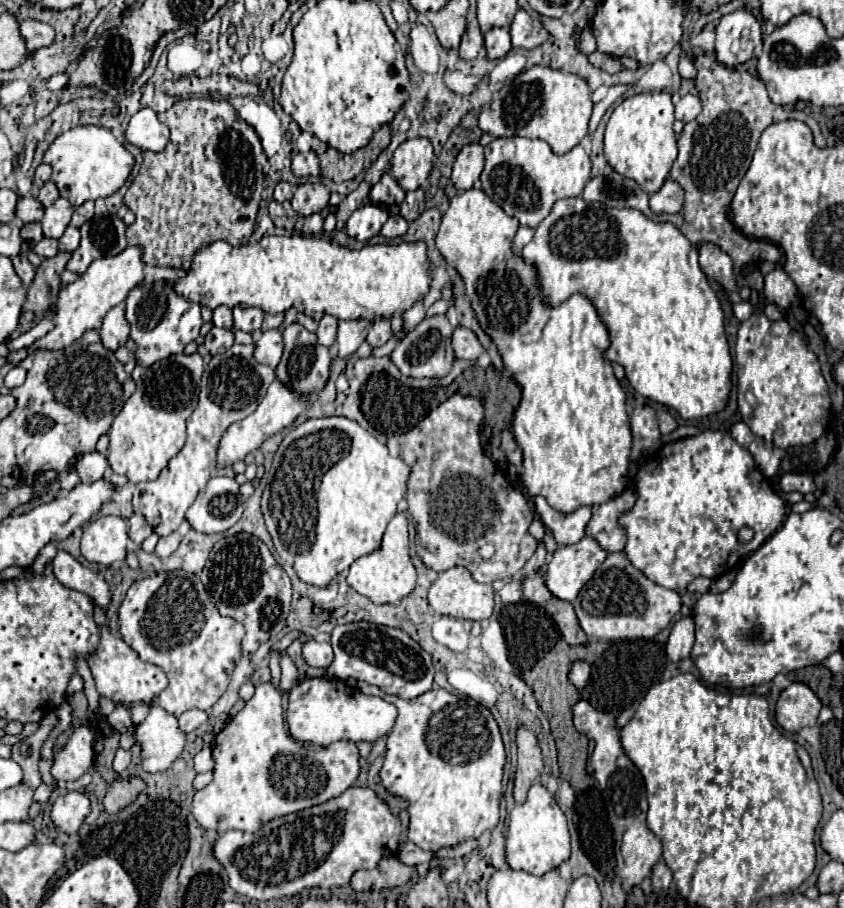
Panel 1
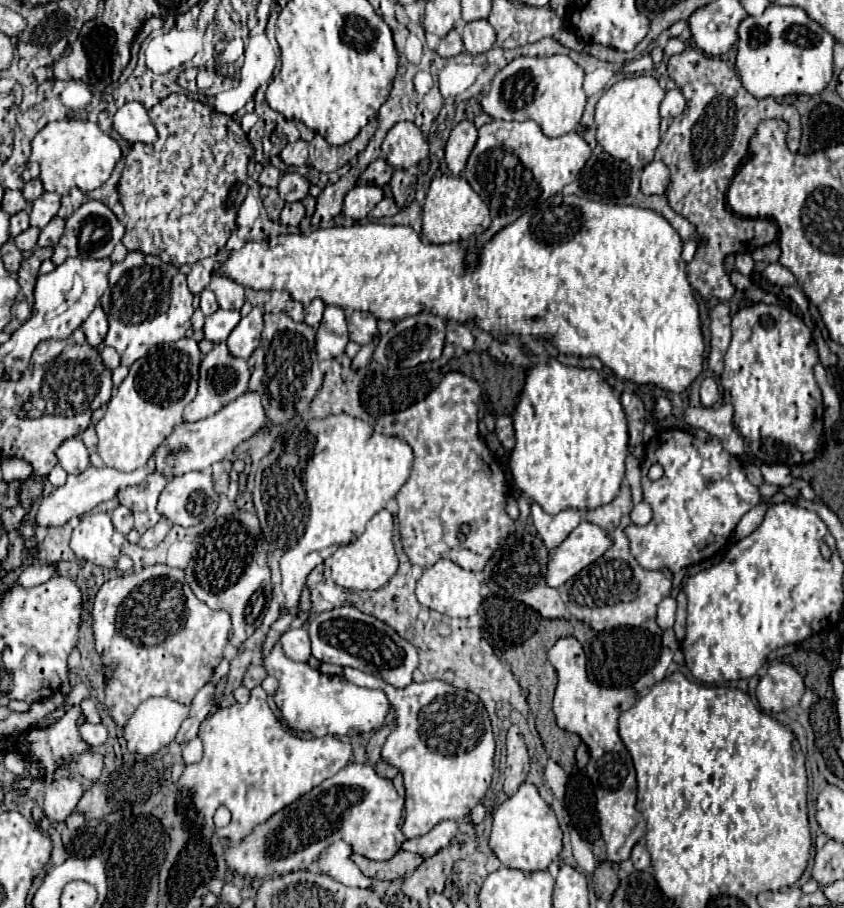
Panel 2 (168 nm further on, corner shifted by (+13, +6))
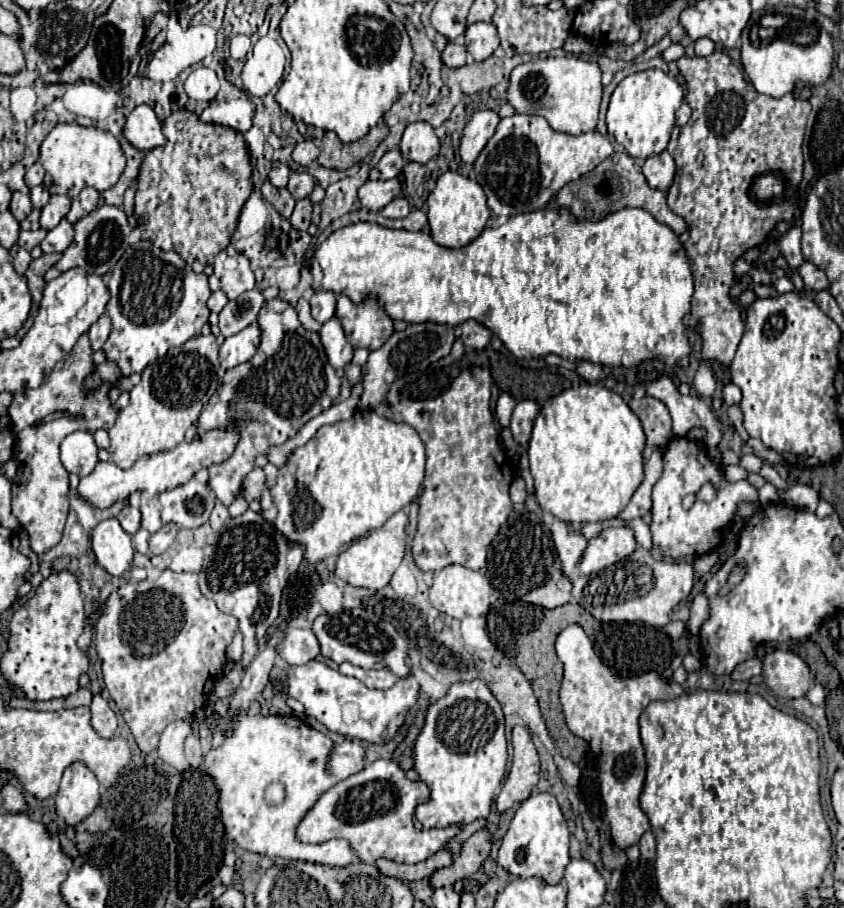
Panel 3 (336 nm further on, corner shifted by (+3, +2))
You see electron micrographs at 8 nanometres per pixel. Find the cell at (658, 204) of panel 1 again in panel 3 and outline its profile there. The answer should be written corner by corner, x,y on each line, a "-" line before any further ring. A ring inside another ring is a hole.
663,150
661,154
647,158
643,164
643,174
645,174
649,186
655,186
657,190
665,192
671,186
673,176
675,176
675,162
673,162
671,154
667,150

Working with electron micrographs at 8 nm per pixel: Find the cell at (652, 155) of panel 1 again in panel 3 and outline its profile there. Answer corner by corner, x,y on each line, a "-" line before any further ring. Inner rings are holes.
649,68
643,72
629,74
623,78
609,102
607,128
615,142
625,148
633,158
649,158
651,154
661,154
667,148
671,130
675,126
675,112
683,104
683,88
663,70

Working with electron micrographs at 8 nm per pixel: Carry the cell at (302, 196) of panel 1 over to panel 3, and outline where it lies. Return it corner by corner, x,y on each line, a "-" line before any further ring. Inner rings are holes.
293,172
289,176
287,190
291,192
291,196
295,200
299,200
299,198
307,198
311,194
313,186
315,186
315,178
311,178
307,172

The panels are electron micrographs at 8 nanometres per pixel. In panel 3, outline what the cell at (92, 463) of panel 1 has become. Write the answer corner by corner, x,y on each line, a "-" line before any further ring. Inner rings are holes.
73,432
61,442
61,462
67,472
87,476
99,462
97,444
89,432

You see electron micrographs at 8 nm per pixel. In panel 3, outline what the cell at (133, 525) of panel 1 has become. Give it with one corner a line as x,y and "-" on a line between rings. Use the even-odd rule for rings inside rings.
127,504
127,506
119,512
117,520
119,520
119,524
123,526
125,532
135,534
135,532
139,530
139,524
141,524
141,512
139,512
139,508
133,508
133,506

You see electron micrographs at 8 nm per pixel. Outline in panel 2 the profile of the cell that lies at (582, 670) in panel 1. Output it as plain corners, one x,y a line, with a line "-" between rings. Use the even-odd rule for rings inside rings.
561,638
557,644
549,650
549,660
553,668
557,670
559,684
555,690
555,700
553,700
553,714
557,716
557,726
567,732
577,732
581,740
589,748
589,762
587,762
587,774
593,778
593,786
596,786
596,811
599,816
599,827
601,836
606,844
606,859
613,864
625,862
631,858
631,852
635,844
641,842
645,836
645,826
631,826
631,800
623,800
623,776
629,776
631,768
631,784
635,784
635,768
631,762
631,756
627,748
623,746
619,734
617,734
617,718
625,710
629,710
635,704
635,692
633,688
601,688
587,678
587,658
581,648
581,644
575,638

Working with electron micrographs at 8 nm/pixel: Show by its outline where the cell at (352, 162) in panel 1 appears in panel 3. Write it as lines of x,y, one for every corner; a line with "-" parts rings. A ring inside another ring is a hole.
379,122
365,138
351,144
343,144
335,132
325,132
321,140
321,156
317,162
325,168
347,170
359,164
367,154
371,154
379,146
379,142
385,140
387,134
389,134
389,128
383,122

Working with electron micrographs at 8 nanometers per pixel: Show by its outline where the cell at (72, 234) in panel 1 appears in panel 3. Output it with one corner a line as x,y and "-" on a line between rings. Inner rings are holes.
63,218
53,230
47,232
45,240
39,244
43,252
63,252
73,242
73,226

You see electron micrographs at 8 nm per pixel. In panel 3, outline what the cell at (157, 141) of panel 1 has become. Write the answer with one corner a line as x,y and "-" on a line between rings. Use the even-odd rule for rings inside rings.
137,106
127,122
125,122
125,130
123,136
131,142
131,146
135,146
141,152
149,152
157,146
165,146
165,136
161,130
161,122
157,120
155,112
151,106

